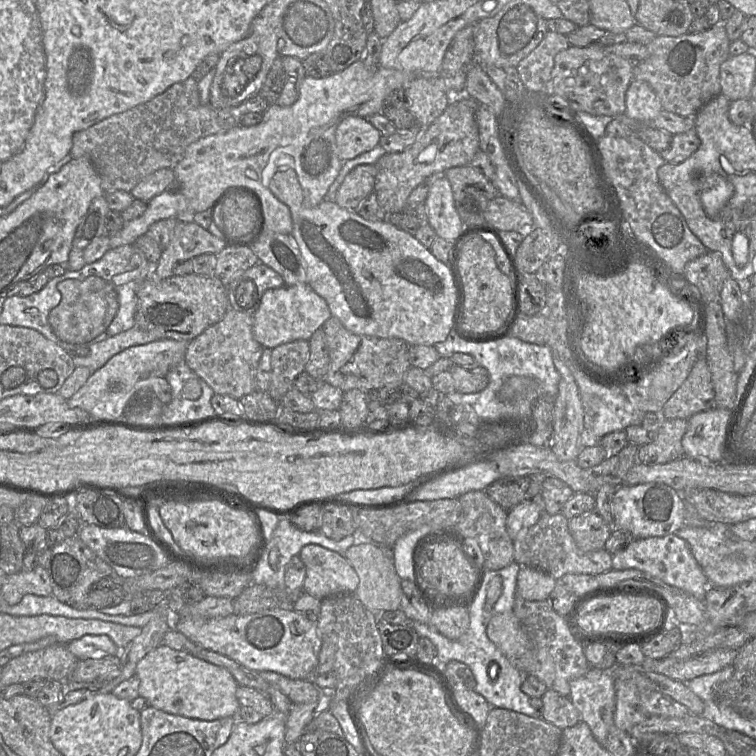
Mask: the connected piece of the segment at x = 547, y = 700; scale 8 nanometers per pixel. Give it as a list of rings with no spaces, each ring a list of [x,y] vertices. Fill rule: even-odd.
[[[547,689],[542,700],[541,717],[546,722],[563,730],[572,727],[580,721],[580,715],[568,697]]]

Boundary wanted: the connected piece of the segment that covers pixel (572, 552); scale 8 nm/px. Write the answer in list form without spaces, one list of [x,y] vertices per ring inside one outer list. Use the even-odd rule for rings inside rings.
[[[542,512],[538,521],[523,529],[513,540],[514,561],[543,571],[555,579],[566,574],[598,575],[612,569],[612,555],[606,549],[584,552],[580,550],[568,530],[568,519],[560,512],[550,515]]]

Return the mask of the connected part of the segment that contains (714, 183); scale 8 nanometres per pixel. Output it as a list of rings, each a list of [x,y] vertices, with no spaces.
[[[719,174],[706,177],[700,194],[705,213],[709,217],[718,217],[734,193],[733,185]]]

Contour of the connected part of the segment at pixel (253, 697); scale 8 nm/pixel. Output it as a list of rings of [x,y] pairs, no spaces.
[[[238,686],[236,697],[239,702],[236,717],[247,724],[257,724],[275,710],[267,695],[253,688]]]

